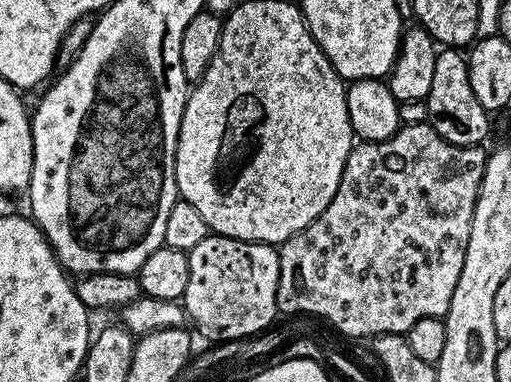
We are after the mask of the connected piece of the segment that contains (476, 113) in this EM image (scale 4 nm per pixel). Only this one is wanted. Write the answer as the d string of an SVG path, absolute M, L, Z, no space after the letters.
M443 47L436 52L433 63L433 83L429 87L427 103L427 121L437 131L441 139L454 145L484 144L487 132L491 129L489 111L477 103L473 87L469 84L469 67L466 56L458 48Z

